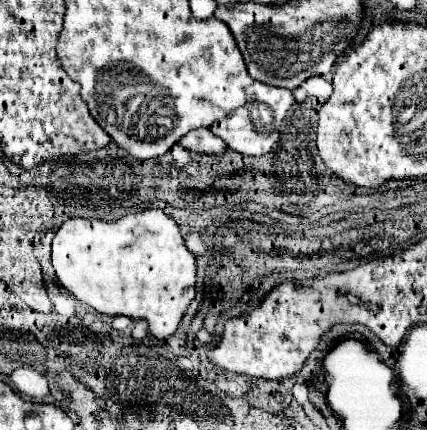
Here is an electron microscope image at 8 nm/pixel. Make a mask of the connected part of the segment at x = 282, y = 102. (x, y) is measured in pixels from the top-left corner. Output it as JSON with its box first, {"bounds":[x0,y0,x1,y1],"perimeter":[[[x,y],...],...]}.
{"bounds":[211,83,295,155],"perimeter":[[[255,83],[255,85],[247,87],[247,103],[243,107],[239,107],[233,115],[213,123],[211,131],[217,137],[221,137],[237,153],[265,155],[279,141],[279,125],[283,123],[283,119],[293,103],[295,103],[295,99],[289,89]]]}

